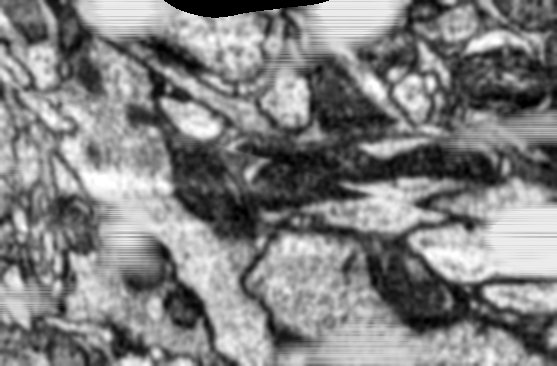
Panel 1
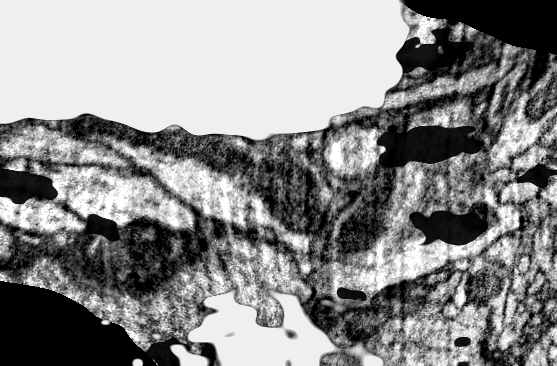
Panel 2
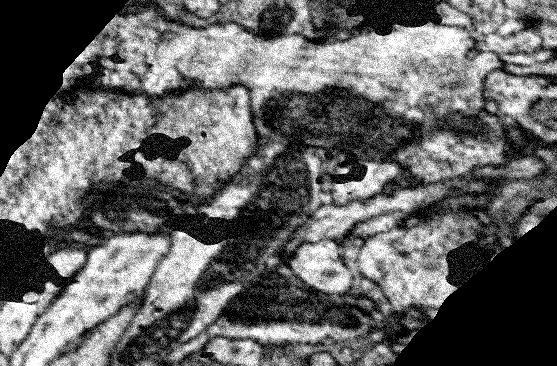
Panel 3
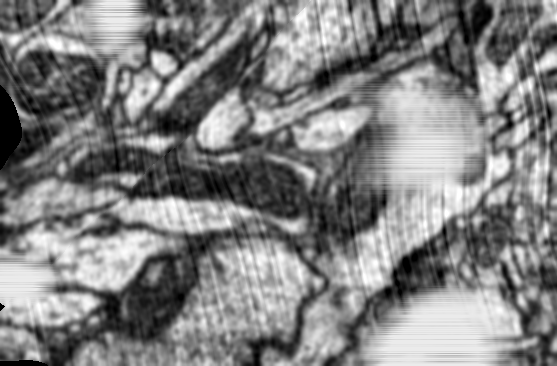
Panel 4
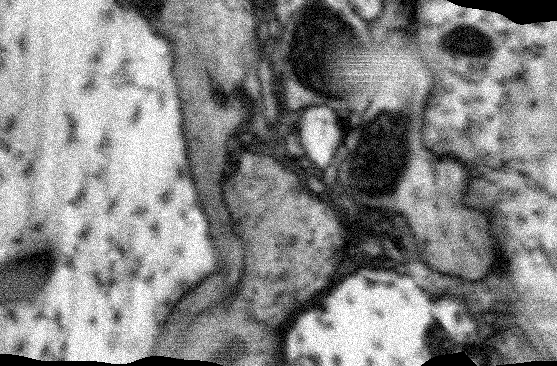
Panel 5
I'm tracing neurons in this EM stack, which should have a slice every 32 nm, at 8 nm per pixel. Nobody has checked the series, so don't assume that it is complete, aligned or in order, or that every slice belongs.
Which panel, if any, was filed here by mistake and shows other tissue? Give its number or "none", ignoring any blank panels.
5

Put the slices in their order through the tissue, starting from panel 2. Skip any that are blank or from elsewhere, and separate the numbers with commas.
2, 4, 1, 3

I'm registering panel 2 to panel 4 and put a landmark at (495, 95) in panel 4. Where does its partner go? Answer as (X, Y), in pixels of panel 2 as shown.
(512, 150)

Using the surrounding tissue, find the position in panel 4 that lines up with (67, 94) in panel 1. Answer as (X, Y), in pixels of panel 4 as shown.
(469, 114)

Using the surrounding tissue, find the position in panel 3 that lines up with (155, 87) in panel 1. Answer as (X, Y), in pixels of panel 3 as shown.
(411, 171)

